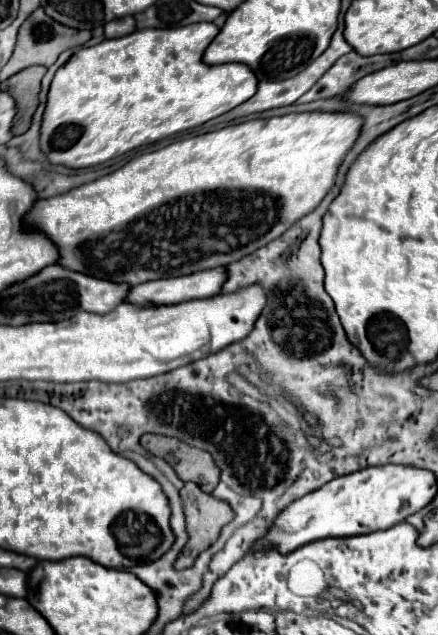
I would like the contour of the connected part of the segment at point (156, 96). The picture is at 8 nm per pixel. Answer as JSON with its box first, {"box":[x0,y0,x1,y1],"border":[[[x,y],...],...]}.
{"box":[40,22,258,168],"border":[[[200,22],[182,28],[146,28],[124,38],[104,40],[96,46],[78,50],[54,76],[48,102],[40,124],[40,150],[52,164],[68,168],[86,168],[130,152],[142,144],[152,144],[176,132],[200,126],[256,94],[258,80],[244,64],[208,66],[202,62],[204,48],[218,34],[212,22]]]}

